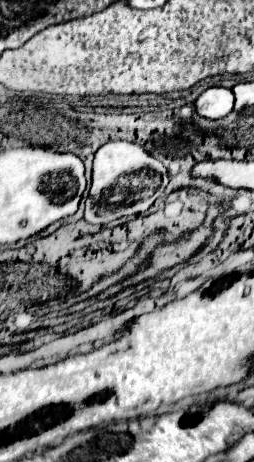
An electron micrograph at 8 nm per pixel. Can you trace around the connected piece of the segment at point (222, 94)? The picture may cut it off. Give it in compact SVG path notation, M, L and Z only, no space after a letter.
M222 86L208 88L196 100L198 114L204 118L210 118L210 120L224 118L232 110L232 106L234 106L234 94L230 88L222 88Z

